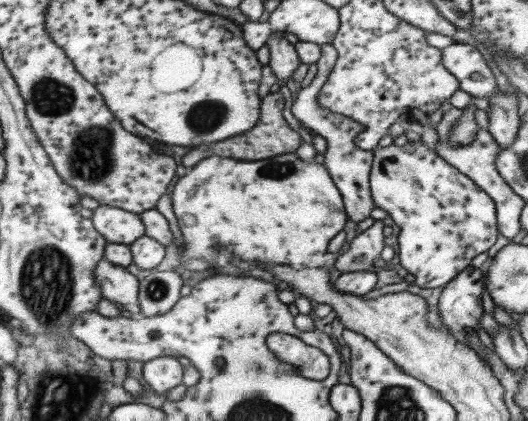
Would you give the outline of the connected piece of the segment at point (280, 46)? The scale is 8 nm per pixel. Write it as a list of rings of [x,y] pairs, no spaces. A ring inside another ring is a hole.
[[[277,34],[269,35],[266,40],[268,52],[268,64],[277,80],[277,83],[284,83],[291,80],[293,70],[300,64],[294,46]]]

